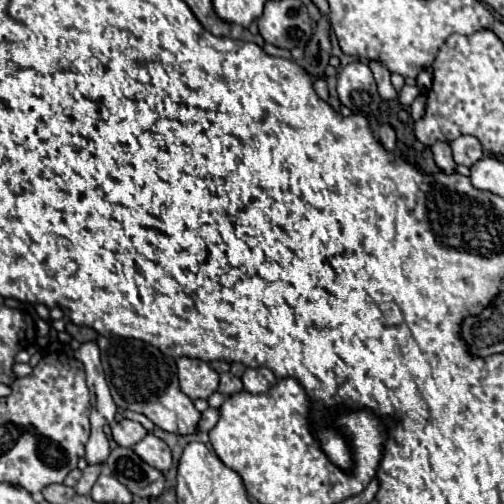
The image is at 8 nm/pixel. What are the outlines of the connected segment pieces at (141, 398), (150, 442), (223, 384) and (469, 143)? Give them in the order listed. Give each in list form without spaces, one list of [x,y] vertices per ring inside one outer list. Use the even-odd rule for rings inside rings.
[[[98,337],[98,347],[102,351],[106,381],[118,407],[146,415],[156,427],[168,433],[174,435],[196,433],[196,423],[200,419],[200,413],[196,411],[192,399],[182,393],[176,375],[176,363],[172,357],[162,355],[156,347],[138,339]]]
[[[148,433],[140,443],[136,443],[134,445],[134,453],[142,461],[146,461],[148,465],[156,467],[162,473],[166,473],[170,469],[170,449],[154,433]]]
[[[220,373],[220,387],[218,387],[218,391],[222,395],[238,393],[238,391],[242,391],[242,381],[238,377],[234,377],[232,373]]]
[[[460,135],[458,139],[450,141],[450,147],[452,147],[452,155],[454,155],[456,165],[472,167],[484,155],[480,141],[472,135]]]

